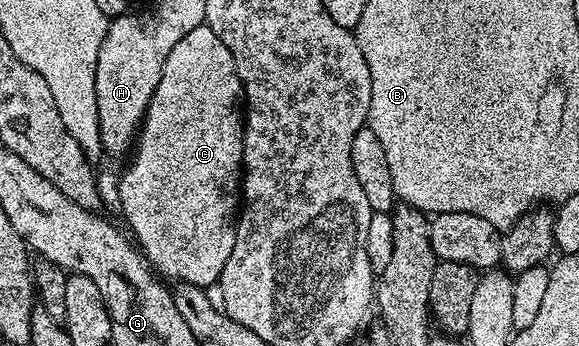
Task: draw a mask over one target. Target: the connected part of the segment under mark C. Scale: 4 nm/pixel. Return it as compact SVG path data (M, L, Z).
M201 25L190 29L170 49L170 57L162 65L158 89L150 97L134 150L127 160L128 168L120 179L120 211L132 230L131 238L144 259L165 280L176 279L205 289L211 283L219 283L226 260L234 250L243 161L242 88L238 69L218 33Z

